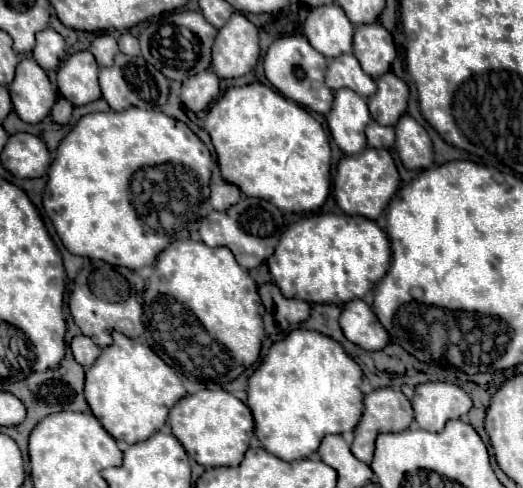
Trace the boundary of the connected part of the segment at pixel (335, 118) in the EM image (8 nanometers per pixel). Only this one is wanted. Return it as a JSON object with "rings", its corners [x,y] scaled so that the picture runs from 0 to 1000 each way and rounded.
{"rings":[[[650,182],[639,191],[635,227],[623,236],[631,277],[658,318],[677,318],[700,301],[696,268],[711,248],[700,203],[673,182]]]}

